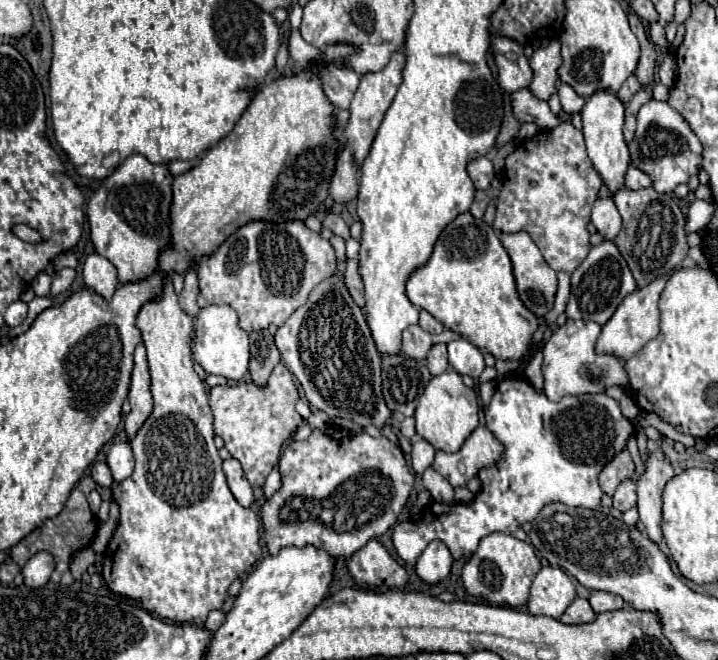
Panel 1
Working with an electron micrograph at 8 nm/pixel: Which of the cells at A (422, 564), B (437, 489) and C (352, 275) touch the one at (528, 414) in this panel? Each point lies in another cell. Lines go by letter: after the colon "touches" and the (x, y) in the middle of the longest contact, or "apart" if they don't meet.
A: touches (437, 540)
B: touches (444, 502)
C: apart

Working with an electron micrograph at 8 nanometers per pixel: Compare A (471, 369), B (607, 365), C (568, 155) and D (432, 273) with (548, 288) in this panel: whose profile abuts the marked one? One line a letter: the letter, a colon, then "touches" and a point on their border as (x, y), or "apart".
A: apart
B: apart
C: touches (535, 244)
D: touches (514, 280)

